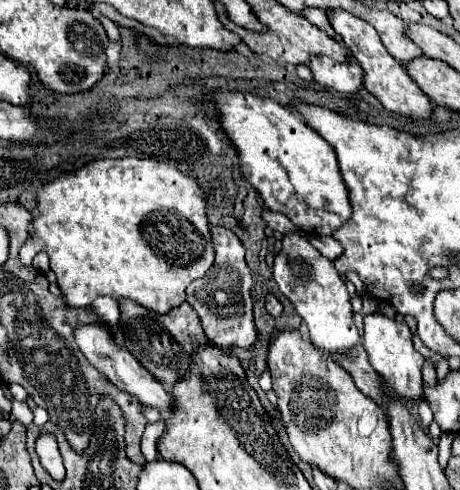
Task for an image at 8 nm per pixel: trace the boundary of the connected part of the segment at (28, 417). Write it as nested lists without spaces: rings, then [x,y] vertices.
[[[13,401],[13,417],[17,419],[17,421],[21,421],[25,427],[33,421],[33,413],[31,413],[31,409],[27,407],[27,403],[21,403],[21,401]]]

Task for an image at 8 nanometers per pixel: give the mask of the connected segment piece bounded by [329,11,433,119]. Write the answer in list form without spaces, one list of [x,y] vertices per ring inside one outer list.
[[[329,11],[329,17],[331,17],[333,29],[343,37],[343,43],[349,47],[351,55],[363,67],[363,71],[365,71],[365,89],[371,95],[375,95],[387,111],[393,111],[397,115],[411,117],[411,119],[429,119],[431,111],[433,111],[431,99],[407,75],[407,69],[387,53],[387,49],[379,41],[379,33],[375,33],[375,27],[367,25],[365,21],[357,19],[355,15],[351,15],[347,11]]]

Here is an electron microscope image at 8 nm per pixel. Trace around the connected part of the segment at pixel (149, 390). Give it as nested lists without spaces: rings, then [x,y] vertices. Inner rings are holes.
[[[83,325],[83,327],[77,327],[75,329],[75,341],[79,345],[79,349],[83,351],[83,355],[97,367],[101,369],[109,381],[113,381],[121,391],[127,391],[131,395],[135,395],[141,405],[145,407],[155,407],[159,409],[161,413],[163,411],[171,411],[173,409],[173,395],[125,349],[121,347],[113,337],[111,333],[105,329],[105,327],[99,327],[99,325]]]

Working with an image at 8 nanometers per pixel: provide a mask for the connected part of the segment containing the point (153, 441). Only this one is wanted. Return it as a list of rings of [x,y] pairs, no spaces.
[[[153,423],[153,425],[147,425],[145,427],[145,433],[143,433],[143,439],[141,439],[141,451],[145,455],[147,461],[155,461],[157,459],[157,443],[159,443],[159,437],[165,433],[167,425],[165,423]]]

